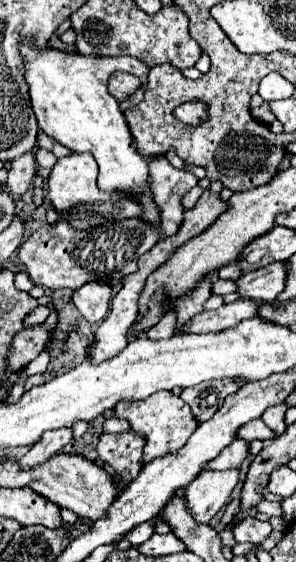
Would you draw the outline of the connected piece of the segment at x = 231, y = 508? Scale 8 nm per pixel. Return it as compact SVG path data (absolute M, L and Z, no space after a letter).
M239 499L232 500L230 503L228 503L225 506L224 514L223 514L221 521L220 521L223 526L227 526L228 524L231 523L233 517L239 511L239 506L240 506Z

